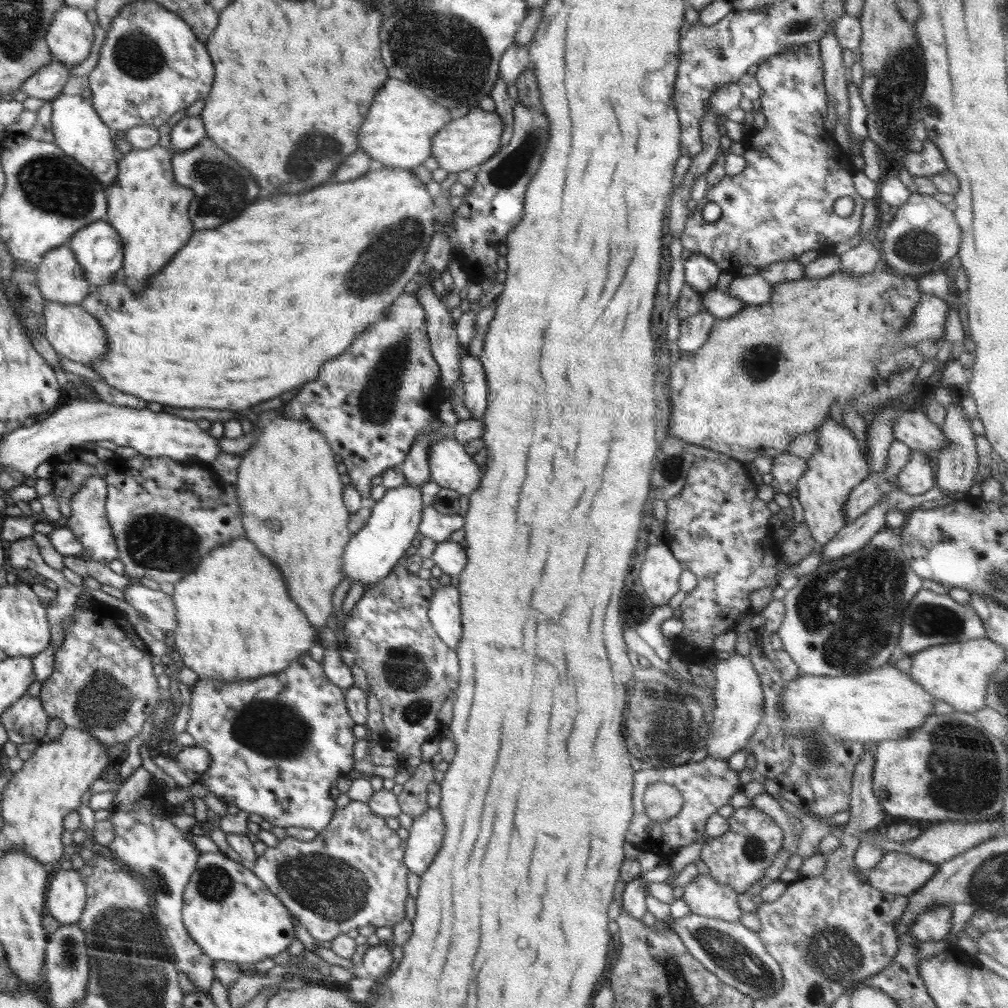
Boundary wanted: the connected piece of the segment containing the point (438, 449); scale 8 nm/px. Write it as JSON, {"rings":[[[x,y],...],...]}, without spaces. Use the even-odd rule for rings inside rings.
{"rings":[[[442,437],[430,443],[428,464],[431,480],[461,495],[470,496],[480,487],[482,472],[464,450],[463,443],[452,437]]]}

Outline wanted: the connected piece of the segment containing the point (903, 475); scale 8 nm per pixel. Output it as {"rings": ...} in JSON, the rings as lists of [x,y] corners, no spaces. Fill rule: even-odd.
{"rings":[[[920,450],[911,451],[906,466],[897,476],[898,488],[904,494],[924,494],[936,485],[935,464]]]}

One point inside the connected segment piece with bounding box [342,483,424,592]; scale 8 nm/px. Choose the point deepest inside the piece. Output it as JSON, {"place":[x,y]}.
{"place":[371,553]}

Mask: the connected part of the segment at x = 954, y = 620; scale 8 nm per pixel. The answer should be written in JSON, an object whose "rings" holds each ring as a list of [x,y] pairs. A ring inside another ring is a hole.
{"rings":[[[922,588],[908,602],[902,615],[904,619],[901,624],[899,646],[908,656],[932,646],[988,639],[984,622],[978,617],[974,607],[954,601],[949,594],[937,594],[930,589]]]}

